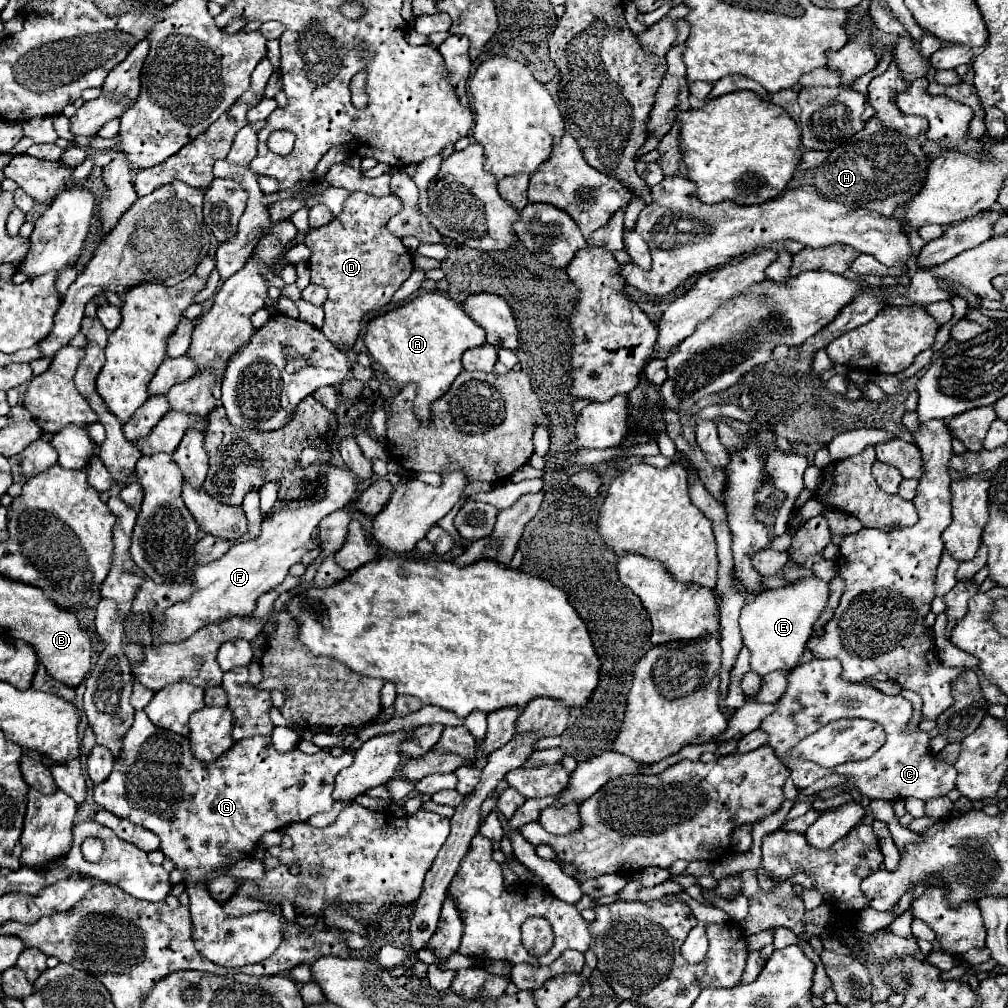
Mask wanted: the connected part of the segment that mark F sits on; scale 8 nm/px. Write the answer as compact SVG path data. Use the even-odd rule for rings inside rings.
M330 466L326 480L322 482L326 496L312 500L290 500L282 502L282 506L270 514L262 522L262 534L252 542L234 544L222 558L210 564L196 564L192 584L194 592L188 600L172 604L162 622L160 638L162 642L182 642L190 638L196 630L220 624L232 616L250 616L256 608L256 598L270 588L284 582L290 566L298 564L300 558L314 548L314 532L320 520L326 514L332 514L338 508L344 508L346 502L354 498L356 482L352 472L346 472L338 466Z

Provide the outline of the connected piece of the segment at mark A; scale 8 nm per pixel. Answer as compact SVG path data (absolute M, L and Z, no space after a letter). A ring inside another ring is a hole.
M424 292L418 298L414 298L412 302L394 308L374 320L368 322L368 330L364 336L366 348L370 352L370 356L388 372L388 376L396 382L398 388L414 382L416 384L416 400L414 400L414 414L416 420L422 426L428 426L432 422L432 402L440 396L444 396L448 392L448 388L452 386L454 378L462 372L462 354L468 348L478 348L482 346L486 340L484 330L460 308L458 302L454 302L452 298L438 294L438 292Z

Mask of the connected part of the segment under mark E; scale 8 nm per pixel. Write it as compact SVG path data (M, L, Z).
M802 578L800 582L786 586L786 588L776 588L776 590L764 590L762 594L754 596L740 614L740 628L742 628L742 638L744 646L750 650L750 666L756 674L766 676L776 670L794 670L800 664L800 658L806 650L806 642L812 636L812 626L818 620L820 612L828 604L828 584L820 578Z

